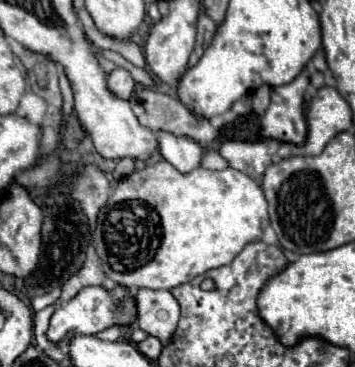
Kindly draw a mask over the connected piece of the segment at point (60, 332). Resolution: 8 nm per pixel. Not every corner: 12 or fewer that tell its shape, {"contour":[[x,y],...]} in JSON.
{"contour":[[126,286],[82,288],[50,318],[48,338],[136,324]]}

